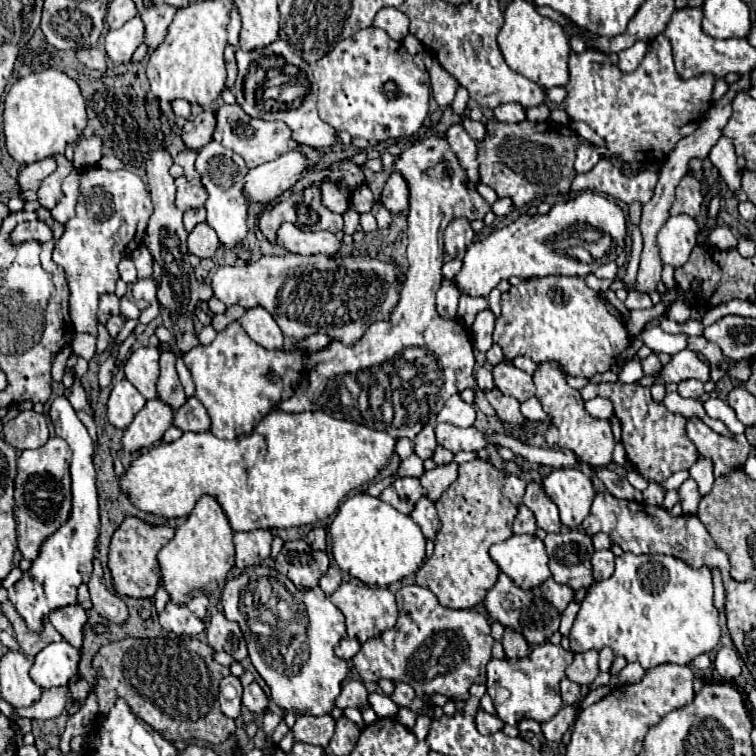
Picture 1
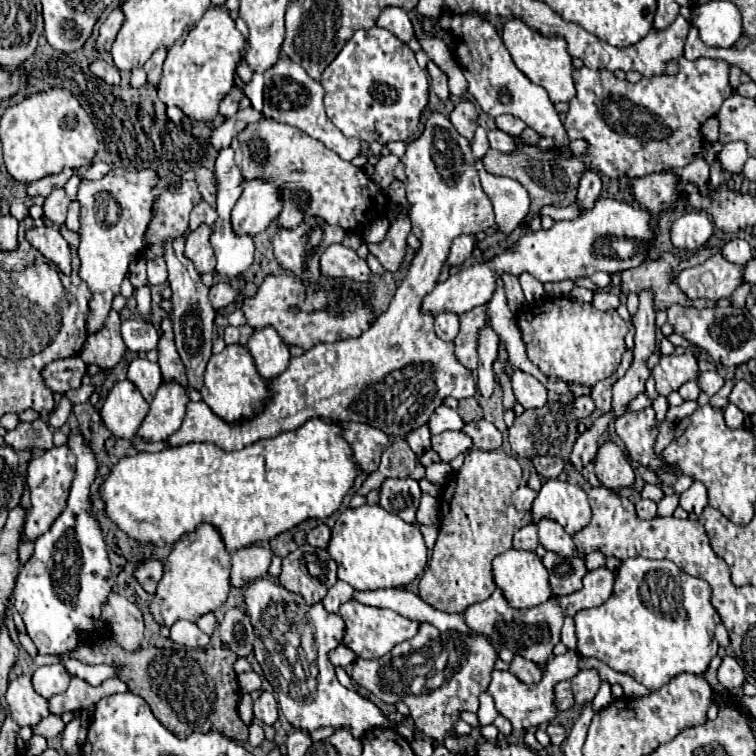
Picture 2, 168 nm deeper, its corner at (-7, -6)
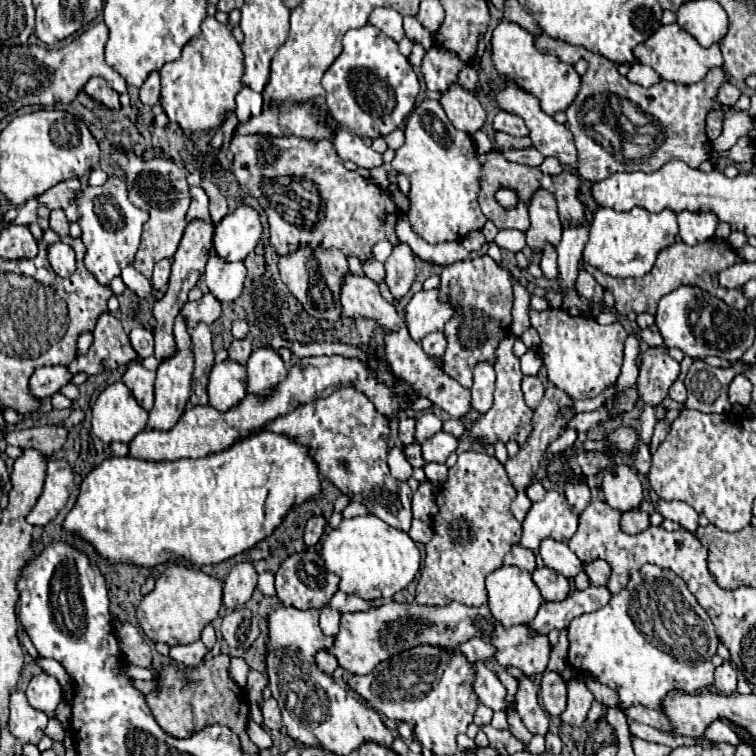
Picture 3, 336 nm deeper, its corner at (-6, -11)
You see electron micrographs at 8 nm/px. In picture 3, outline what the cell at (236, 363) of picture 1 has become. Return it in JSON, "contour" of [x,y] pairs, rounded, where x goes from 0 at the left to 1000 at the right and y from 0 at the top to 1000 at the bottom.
{"contour":[[[306,475],[287,480],[276,493],[276,536],[287,544],[303,544],[316,536],[327,522],[327,491],[324,483]]]}

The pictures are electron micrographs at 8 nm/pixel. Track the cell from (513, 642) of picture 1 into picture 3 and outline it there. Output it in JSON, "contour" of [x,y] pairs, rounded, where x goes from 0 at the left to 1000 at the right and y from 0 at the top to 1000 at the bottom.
{"contour":[[[697,893],[687,896],[687,911],[681,917],[681,935],[689,946],[689,954],[694,956],[694,962],[702,970],[721,972],[724,962],[726,962],[726,946],[713,933],[710,917],[713,917],[713,909],[702,896],[697,896]]]}

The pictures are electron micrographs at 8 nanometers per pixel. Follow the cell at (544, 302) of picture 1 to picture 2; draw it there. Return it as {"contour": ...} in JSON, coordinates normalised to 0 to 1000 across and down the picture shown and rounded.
{"contour":[[[749,392],[728,394],[728,407],[714,415],[690,413],[685,418],[685,431],[701,476],[722,497],[733,497],[754,508],[786,511],[788,505],[804,500],[820,484],[828,463],[825,444],[831,439],[831,429],[815,410],[794,413],[783,402],[762,399]]]}

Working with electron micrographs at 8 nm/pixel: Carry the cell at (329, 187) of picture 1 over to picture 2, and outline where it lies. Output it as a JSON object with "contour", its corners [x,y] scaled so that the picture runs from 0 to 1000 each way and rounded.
{"contour":[[[365,159],[339,161],[325,167],[325,172],[307,185],[307,196],[323,238],[344,235],[373,251],[368,299],[376,304],[389,304],[402,288],[415,286],[437,299],[450,299],[460,310],[479,310],[492,291],[511,283],[513,265],[505,249],[489,238],[479,222],[452,212],[444,201],[402,177],[397,169]]]}

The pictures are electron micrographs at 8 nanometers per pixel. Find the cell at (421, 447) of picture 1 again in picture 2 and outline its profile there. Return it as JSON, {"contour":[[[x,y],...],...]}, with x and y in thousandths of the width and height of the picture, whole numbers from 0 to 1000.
{"contour":[[[556,563],[556,566],[545,569],[545,571],[540,571],[534,582],[542,587],[542,593],[550,601],[558,601],[561,595],[569,593],[569,571],[566,571],[566,563]]]}

